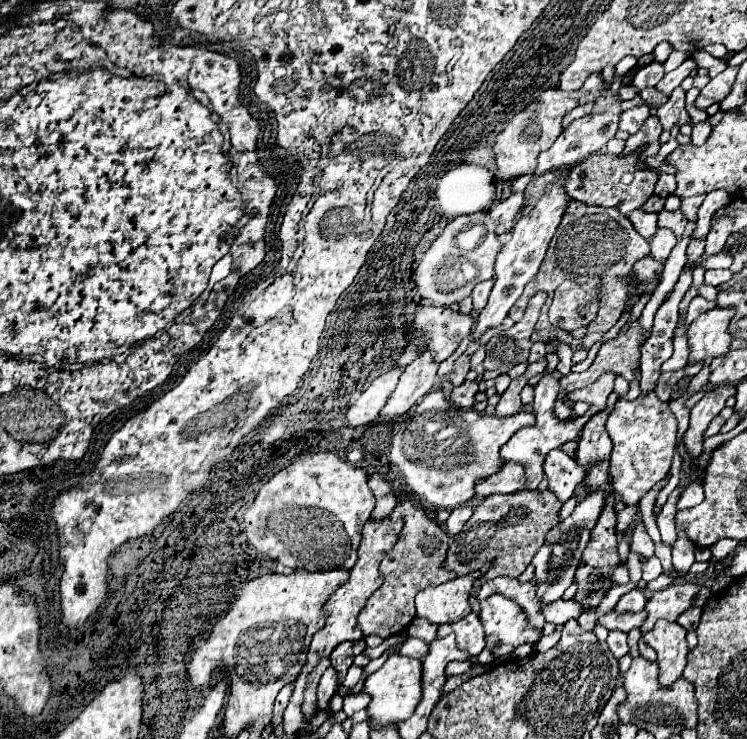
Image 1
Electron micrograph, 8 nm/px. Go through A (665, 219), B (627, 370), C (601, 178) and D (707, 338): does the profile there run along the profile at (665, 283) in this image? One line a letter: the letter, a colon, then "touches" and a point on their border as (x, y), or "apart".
A: touches (683, 232)
B: touches (641, 327)
C: apart
D: apart

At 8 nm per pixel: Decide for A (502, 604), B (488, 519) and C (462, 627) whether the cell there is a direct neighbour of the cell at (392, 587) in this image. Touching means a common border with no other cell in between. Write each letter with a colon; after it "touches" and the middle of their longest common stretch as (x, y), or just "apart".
A: apart
B: touches (444, 560)
C: apart

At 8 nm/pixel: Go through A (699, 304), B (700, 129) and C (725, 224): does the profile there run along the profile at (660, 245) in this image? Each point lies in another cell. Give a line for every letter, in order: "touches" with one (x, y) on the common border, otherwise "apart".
A: apart
B: apart
C: apart

